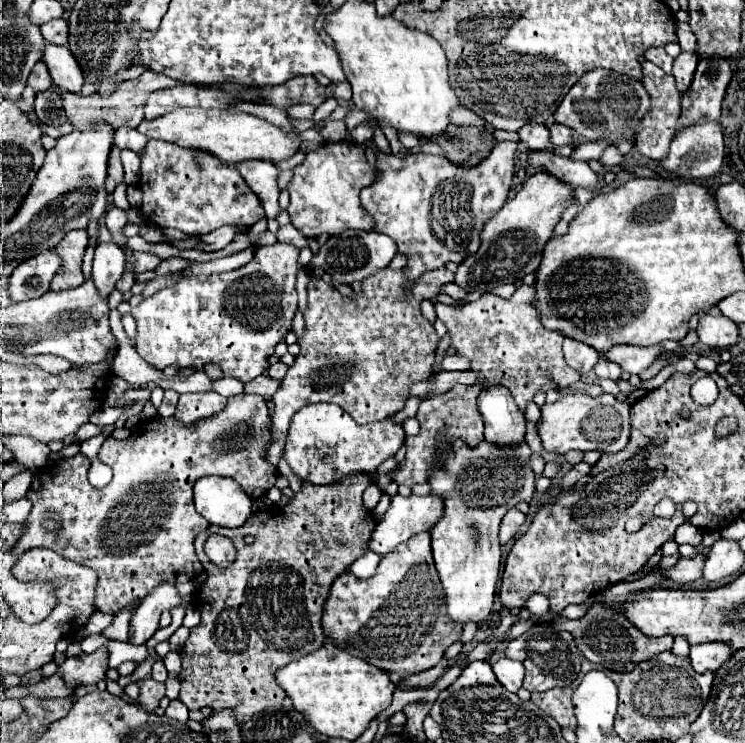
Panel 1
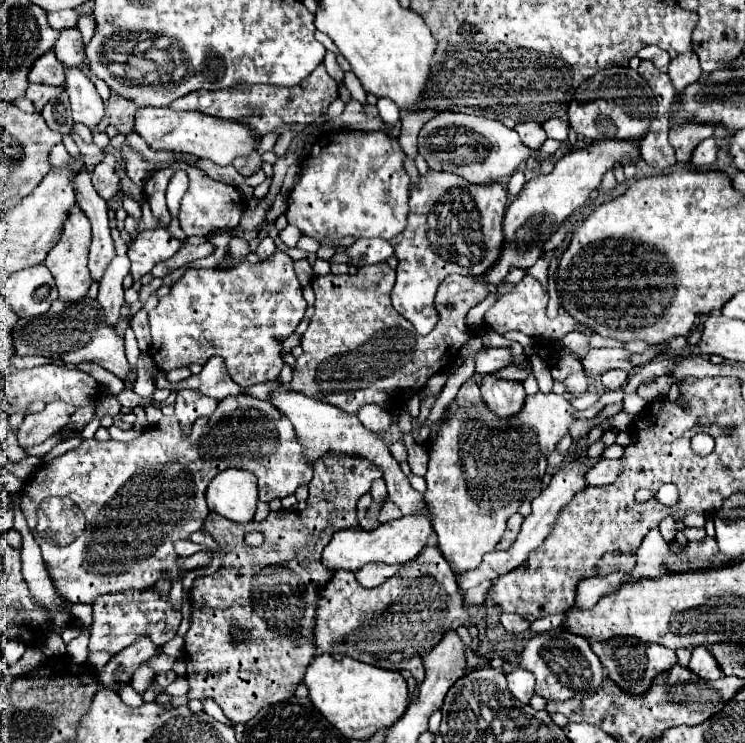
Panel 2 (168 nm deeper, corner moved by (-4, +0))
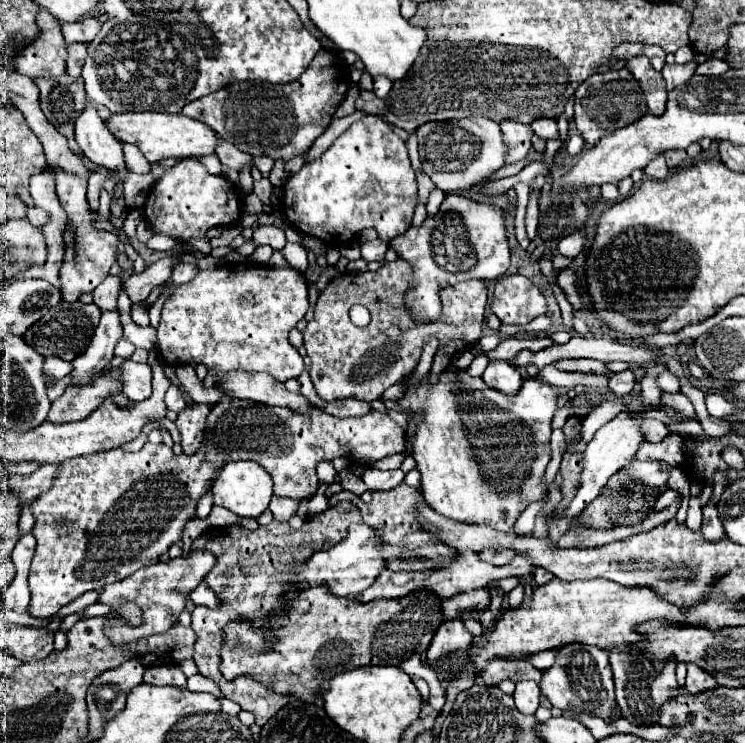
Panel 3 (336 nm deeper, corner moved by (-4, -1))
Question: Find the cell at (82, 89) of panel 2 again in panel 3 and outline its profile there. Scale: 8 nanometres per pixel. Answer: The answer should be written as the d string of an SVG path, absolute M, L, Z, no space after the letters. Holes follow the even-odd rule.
M87 104L79 120L75 122L75 140L83 154L97 166L113 172L119 182L125 182L129 172L123 158L123 148L117 138L107 130L105 122L97 116L97 110Z

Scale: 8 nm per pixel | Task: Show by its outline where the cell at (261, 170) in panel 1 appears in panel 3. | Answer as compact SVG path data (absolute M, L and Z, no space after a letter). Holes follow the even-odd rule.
M221 138L217 140L217 150L215 150L215 154L219 156L221 164L223 164L223 166L227 166L227 168L241 170L243 166L251 164L251 156L249 156L249 154L245 154L245 152L241 152L241 150L237 150L233 144L229 144L229 142L221 140Z

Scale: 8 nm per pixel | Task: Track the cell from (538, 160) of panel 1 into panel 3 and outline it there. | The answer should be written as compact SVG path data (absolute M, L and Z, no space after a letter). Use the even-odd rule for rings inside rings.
M485 116L453 118L445 122L427 122L417 128L419 158L425 174L445 194L465 192L469 186L483 182L505 164L505 144L499 124Z

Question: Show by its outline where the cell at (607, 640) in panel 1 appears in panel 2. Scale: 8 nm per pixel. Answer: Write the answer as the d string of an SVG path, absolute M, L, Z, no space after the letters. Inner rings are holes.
M613 637L609 641L591 641L591 649L603 661L603 669L607 671L607 675L623 691L629 691L633 695L645 693L657 673L667 671L677 663L677 655L673 649L665 649L663 645L655 643L645 643L637 637Z

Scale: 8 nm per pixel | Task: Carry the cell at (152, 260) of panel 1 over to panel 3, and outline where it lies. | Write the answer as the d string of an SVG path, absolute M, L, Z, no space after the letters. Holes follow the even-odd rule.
M183 158L167 170L147 194L143 206L145 220L155 234L167 234L175 240L203 238L215 226L227 226L239 220L241 204L231 182L223 176L211 176L199 158Z

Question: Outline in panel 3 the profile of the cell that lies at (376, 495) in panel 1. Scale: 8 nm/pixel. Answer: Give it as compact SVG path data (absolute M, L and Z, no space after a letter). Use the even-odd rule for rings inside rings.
M367 468L367 472L363 474L363 482L367 484L369 490L393 490L395 486L399 486L403 482L403 470L375 470L375 468Z

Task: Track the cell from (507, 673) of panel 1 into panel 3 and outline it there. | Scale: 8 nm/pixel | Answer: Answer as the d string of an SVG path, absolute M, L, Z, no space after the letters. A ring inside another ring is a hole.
M531 680L517 682L513 698L515 698L515 706L521 714L535 714L535 710L539 708L539 686Z

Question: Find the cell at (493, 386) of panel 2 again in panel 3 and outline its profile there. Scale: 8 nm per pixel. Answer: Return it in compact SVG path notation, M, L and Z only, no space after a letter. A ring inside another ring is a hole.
M491 360L487 370L483 372L483 380L487 386L493 386L495 390L503 394L517 394L523 378L513 364L505 360Z

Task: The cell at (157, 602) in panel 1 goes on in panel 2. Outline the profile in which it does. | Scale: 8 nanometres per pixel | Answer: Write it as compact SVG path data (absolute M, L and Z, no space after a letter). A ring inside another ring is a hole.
M139 637L133 645L125 647L121 653L111 657L111 661L101 669L99 681L105 687L111 687L113 691L119 691L115 687L129 683L135 669L141 663L145 663L147 659L151 659L155 653L157 653L157 647L153 645L153 641L149 637Z

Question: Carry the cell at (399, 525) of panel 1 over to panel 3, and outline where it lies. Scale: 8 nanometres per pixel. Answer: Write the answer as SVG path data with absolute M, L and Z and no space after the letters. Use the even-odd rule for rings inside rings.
M355 524L349 528L349 536L343 542L339 542L329 550L313 554L313 558L309 558L309 562L305 562L301 570L297 570L293 586L297 586L297 590L307 590L311 586L327 586L331 594L353 598L361 594L367 586L371 586L379 576L379 572L385 568L379 554L381 554L381 542L375 536L375 532L369 530L369 526L365 524Z

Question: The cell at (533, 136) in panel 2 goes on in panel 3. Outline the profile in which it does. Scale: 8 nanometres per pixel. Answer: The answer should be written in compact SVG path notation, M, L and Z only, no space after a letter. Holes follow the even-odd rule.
M505 120L505 122L501 122L501 132L503 132L503 142L507 144L505 166L525 160L527 152L531 148L531 136L533 136L531 126L525 126L525 124L519 124L513 120Z

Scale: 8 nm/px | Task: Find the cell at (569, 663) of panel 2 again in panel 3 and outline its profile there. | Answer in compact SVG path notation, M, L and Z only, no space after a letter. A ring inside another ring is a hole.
M567 644L559 648L555 666L543 672L541 692L559 710L569 710L571 714L599 716L605 722L611 722L615 706L615 686L609 666L609 652L585 644Z

